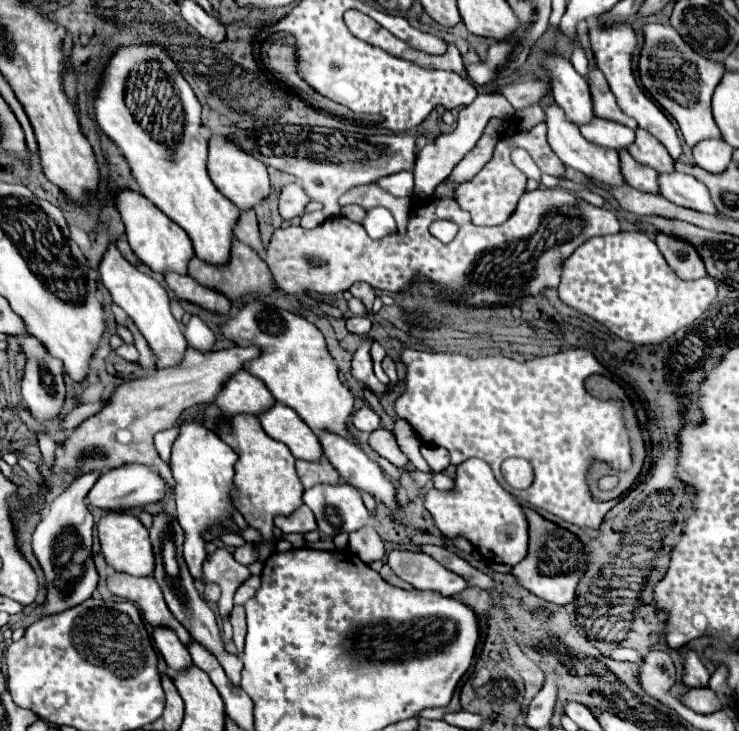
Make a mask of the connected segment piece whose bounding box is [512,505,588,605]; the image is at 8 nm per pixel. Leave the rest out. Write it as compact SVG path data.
M522 505L522 509L524 509L524 515L528 517L528 539L530 539L528 555L524 557L524 561L520 561L512 569L512 575L516 575L518 581L530 593L538 595L540 599L546 599L556 605L566 605L574 599L576 585L588 569L586 547L580 541L580 537L574 535L572 531L544 519L540 513L536 513L534 509L530 509L526 505Z

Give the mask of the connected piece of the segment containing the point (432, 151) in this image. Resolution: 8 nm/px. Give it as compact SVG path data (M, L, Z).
M492 91L492 93L480 93L474 103L470 103L468 107L464 107L458 115L458 125L452 133L446 133L446 135L440 135L436 139L436 143L428 143L420 153L418 153L418 163L414 165L414 179L416 179L416 185L414 185L414 193L422 199L428 199L432 197L434 189L438 183L442 183L450 171L460 163L460 159L478 143L478 139L482 137L484 133L484 127L488 123L488 119L492 117L498 117L498 119L506 119L506 117L512 117L514 115L514 109L512 105L508 105L508 99L504 99L498 91Z

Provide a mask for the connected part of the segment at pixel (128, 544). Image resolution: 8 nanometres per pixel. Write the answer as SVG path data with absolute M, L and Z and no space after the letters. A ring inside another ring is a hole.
M108 513L98 523L98 539L102 547L102 555L106 563L118 571L134 577L150 577L154 575L154 553L148 537L148 529L140 523L140 519L132 513Z

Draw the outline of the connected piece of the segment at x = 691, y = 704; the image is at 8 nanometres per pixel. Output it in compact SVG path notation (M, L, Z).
M704 687L704 689L688 689L680 697L680 703L686 705L688 709L696 711L696 713L702 713L702 715L708 715L708 713L714 713L714 711L720 711L722 709L720 699L716 697L716 693L710 687Z

